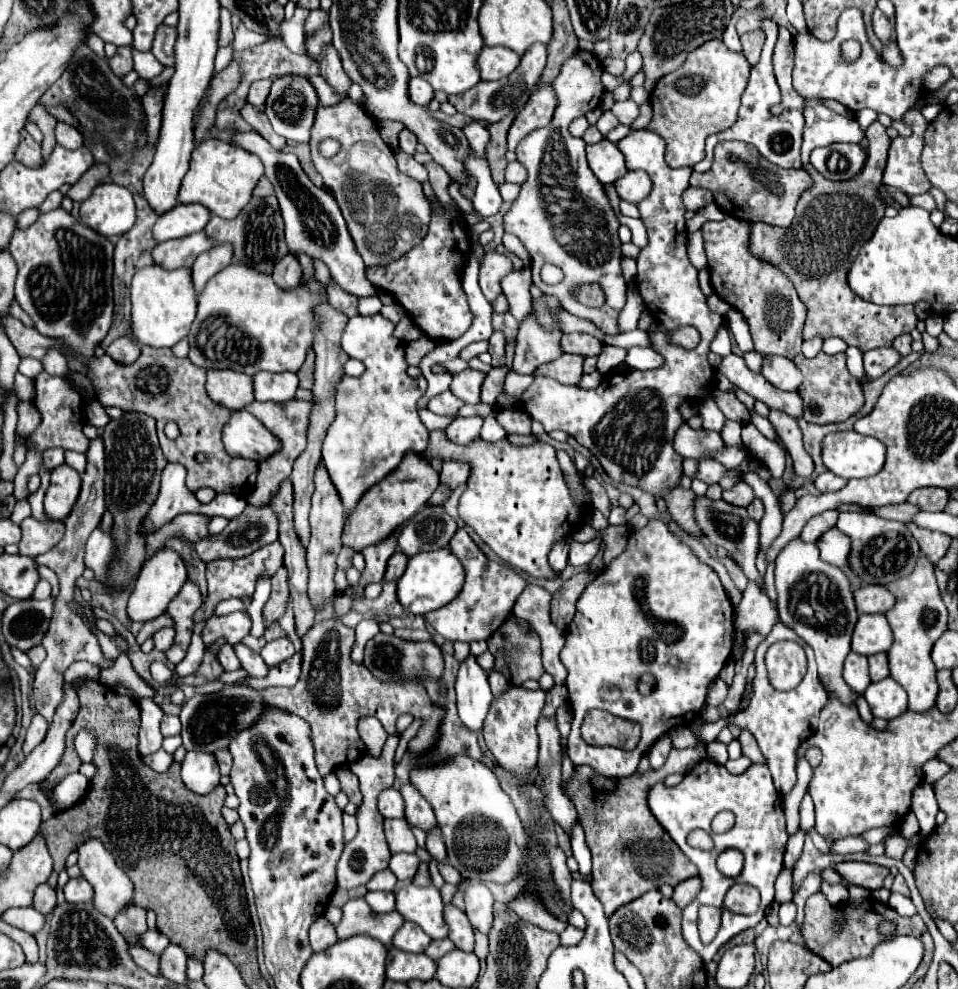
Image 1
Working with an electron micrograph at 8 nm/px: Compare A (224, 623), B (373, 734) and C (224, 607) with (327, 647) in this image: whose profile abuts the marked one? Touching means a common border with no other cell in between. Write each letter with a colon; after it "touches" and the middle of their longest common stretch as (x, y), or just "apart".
A: apart
B: touches (360, 735)
C: apart

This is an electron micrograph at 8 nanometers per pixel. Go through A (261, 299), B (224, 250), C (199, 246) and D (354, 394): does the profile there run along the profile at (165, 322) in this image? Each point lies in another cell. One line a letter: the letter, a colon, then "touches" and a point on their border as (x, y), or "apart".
A: touches (195, 315)
B: touches (191, 282)
C: touches (170, 269)
D: apart

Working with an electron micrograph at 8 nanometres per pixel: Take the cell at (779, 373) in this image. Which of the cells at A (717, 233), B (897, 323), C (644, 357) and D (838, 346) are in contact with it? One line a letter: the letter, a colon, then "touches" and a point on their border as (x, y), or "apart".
A: touches (780, 356)
B: apart
C: apart
D: apart

